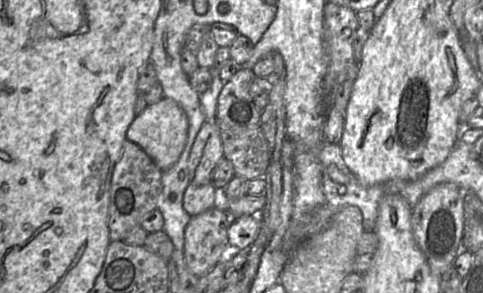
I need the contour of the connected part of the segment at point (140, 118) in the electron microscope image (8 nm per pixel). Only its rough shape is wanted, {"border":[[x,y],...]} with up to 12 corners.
{"border":[[163,97],[135,117],[126,140],[161,170],[179,159],[188,119]]}

